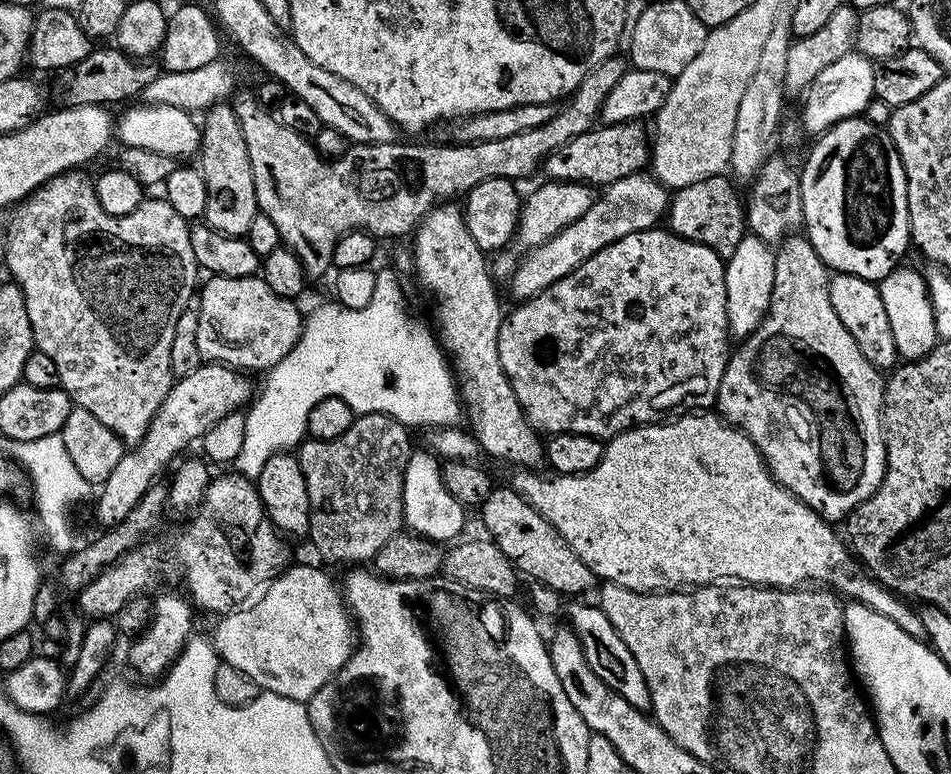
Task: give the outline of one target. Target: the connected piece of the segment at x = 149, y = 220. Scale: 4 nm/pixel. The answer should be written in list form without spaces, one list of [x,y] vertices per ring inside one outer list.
[[[71,170],[56,176],[53,180],[47,180],[43,186],[37,188],[31,196],[27,197],[15,209],[16,217],[8,224],[8,241],[6,250],[2,254],[2,260],[8,267],[11,279],[22,290],[22,298],[26,302],[26,315],[30,318],[30,330],[32,331],[33,345],[42,353],[47,354],[54,366],[58,366],[59,387],[72,399],[75,407],[82,410],[90,410],[102,426],[110,426],[114,434],[118,434],[125,445],[135,446],[146,434],[154,414],[162,406],[163,400],[174,383],[174,377],[170,370],[170,345],[174,342],[174,326],[178,326],[178,318],[189,307],[188,299],[193,299],[198,288],[198,265],[194,258],[194,250],[190,246],[190,224],[170,206],[170,202],[163,198],[146,198],[134,210],[125,216],[111,216],[102,210],[102,206],[96,197],[96,185],[91,179],[83,176],[83,171]]]

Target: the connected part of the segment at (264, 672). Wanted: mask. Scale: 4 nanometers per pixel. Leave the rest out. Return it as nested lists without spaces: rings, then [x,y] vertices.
[[[295,564],[285,568],[259,598],[235,612],[221,615],[216,629],[210,632],[210,639],[223,663],[234,666],[234,670],[242,670],[246,678],[254,678],[263,691],[307,702],[311,696],[329,687],[332,676],[334,680],[352,656],[354,621],[344,603],[341,589],[332,585],[331,578],[322,569],[312,564]]]

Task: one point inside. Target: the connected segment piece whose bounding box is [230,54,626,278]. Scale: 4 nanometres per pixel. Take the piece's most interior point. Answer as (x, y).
(384, 189)

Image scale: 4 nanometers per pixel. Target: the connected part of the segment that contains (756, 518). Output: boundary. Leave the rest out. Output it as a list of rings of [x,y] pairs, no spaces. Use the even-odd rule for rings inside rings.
[[[697,410],[667,422],[627,428],[605,443],[598,466],[581,476],[535,476],[537,473],[532,470],[513,473],[512,489],[554,525],[574,554],[601,581],[626,586],[635,592],[671,592],[717,582],[799,588],[811,585],[811,580],[821,580],[824,583],[821,585],[831,586],[845,597],[848,595],[849,601],[864,604],[890,618],[910,638],[928,639],[919,611],[871,575],[855,576],[841,533],[839,536],[829,521],[787,492],[768,473],[768,465],[746,433],[733,428],[715,411]]]

